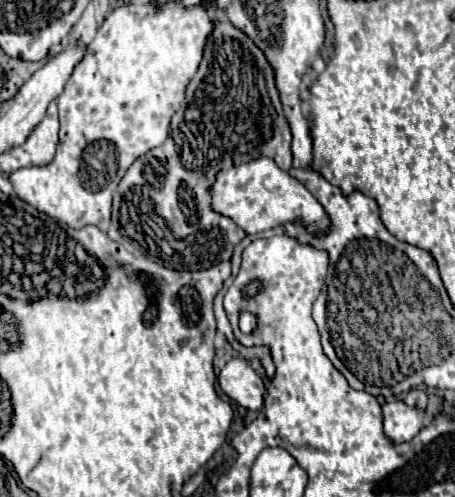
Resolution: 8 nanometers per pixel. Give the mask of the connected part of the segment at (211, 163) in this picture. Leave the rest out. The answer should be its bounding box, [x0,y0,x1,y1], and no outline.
[114,18,292,254]

